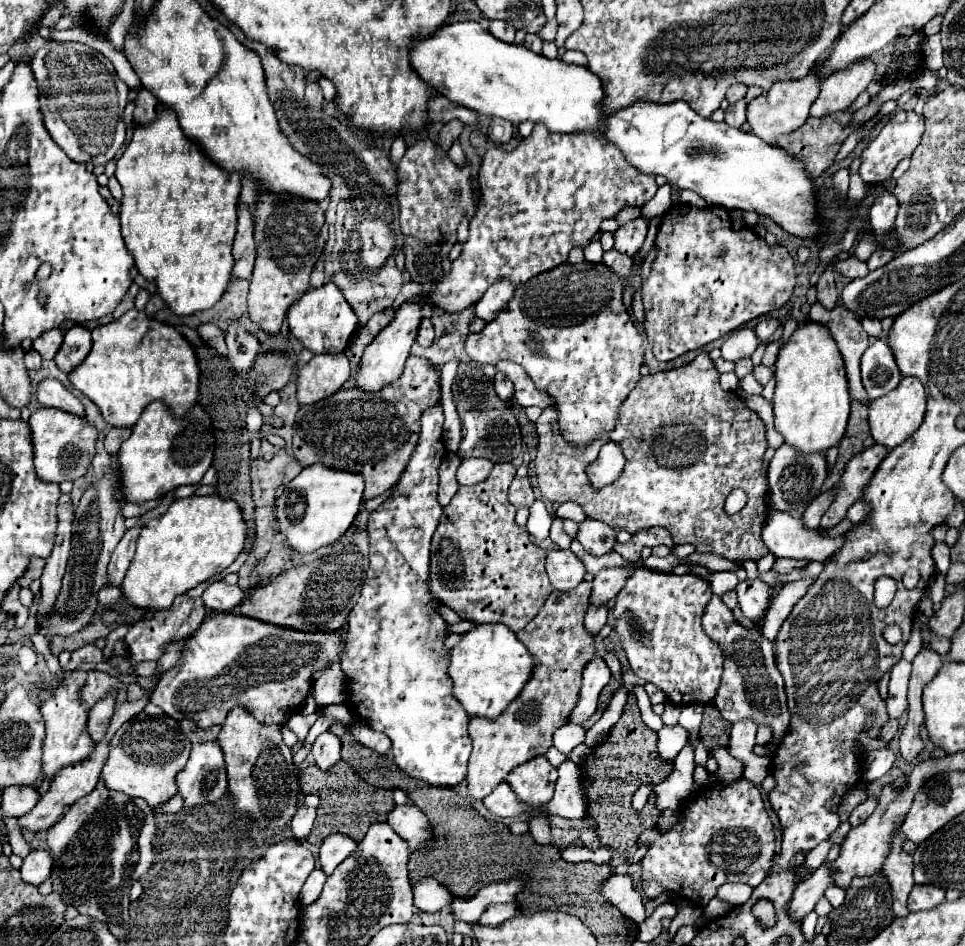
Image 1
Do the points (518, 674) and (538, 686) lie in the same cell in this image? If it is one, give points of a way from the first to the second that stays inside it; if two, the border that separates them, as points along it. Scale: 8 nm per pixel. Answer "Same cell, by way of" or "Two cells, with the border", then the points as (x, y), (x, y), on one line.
Two cells, with the border (504, 712), (522, 693), (524, 686), (532, 679), (535, 668), (533, 654), (525, 647), (525, 644), (517, 635)

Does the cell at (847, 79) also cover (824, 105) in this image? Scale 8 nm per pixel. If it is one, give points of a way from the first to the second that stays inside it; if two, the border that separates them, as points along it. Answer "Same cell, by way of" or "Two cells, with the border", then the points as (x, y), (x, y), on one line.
Same cell, by way of (837, 91)

